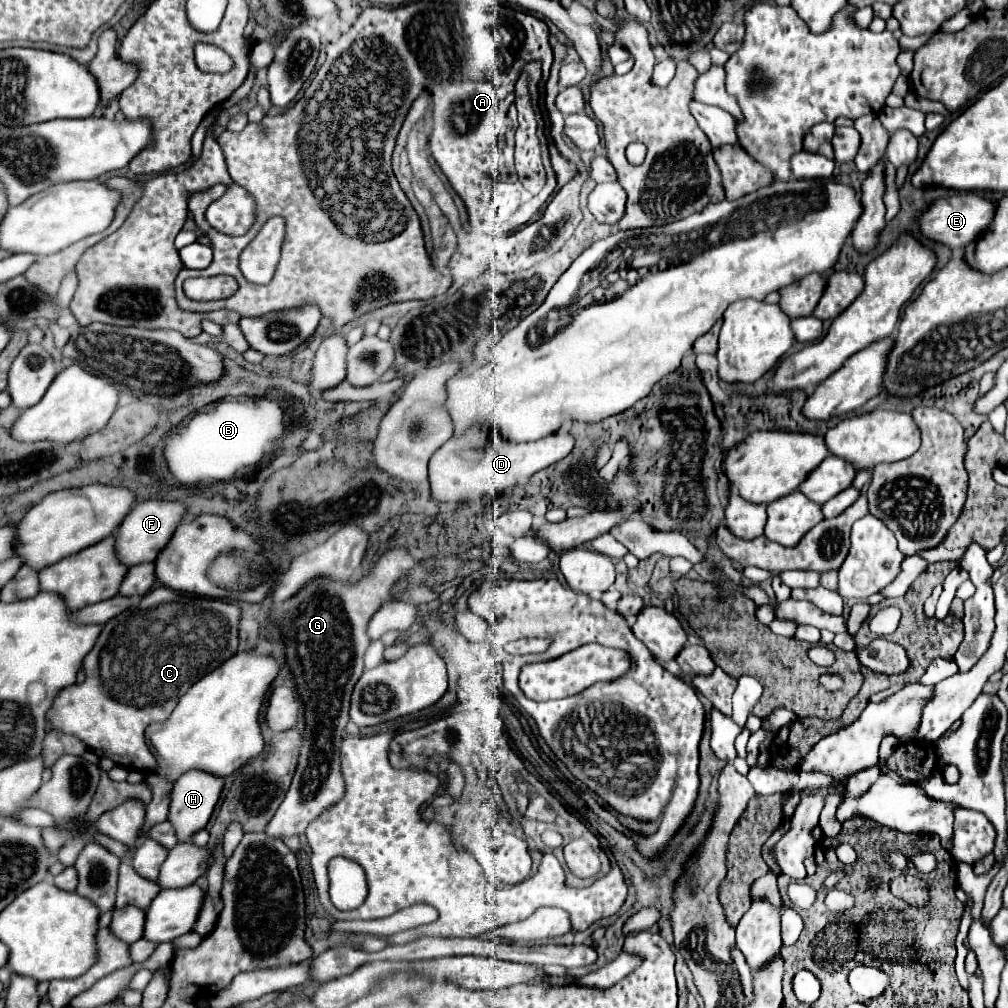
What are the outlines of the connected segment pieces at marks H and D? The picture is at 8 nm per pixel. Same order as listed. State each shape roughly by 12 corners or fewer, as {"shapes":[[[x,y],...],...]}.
{"shapes":[[[196,769],[172,789],[168,819],[188,841],[218,803],[224,779]],[[472,425],[432,455],[438,501],[504,493],[574,449]]]}

